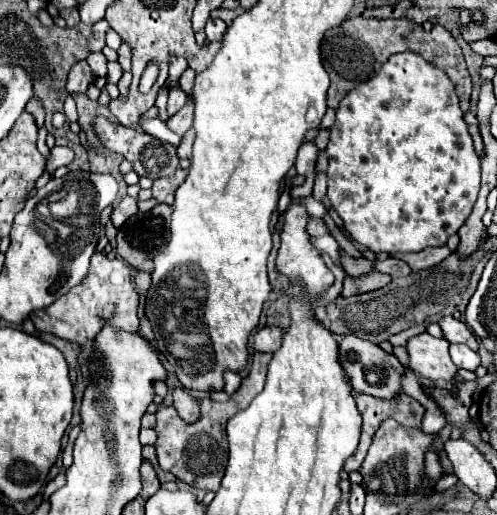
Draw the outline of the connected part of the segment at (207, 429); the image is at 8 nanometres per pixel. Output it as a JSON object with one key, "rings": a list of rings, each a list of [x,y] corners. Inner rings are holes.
{"rings":[[[256,353],[252,359],[252,371],[250,375],[242,381],[242,387],[230,397],[230,401],[226,403],[216,403],[212,399],[202,399],[200,407],[202,407],[202,417],[198,423],[188,425],[184,423],[174,407],[160,407],[156,413],[156,457],[158,457],[158,465],[162,471],[170,471],[176,479],[184,481],[186,485],[192,485],[196,489],[204,489],[204,491],[218,491],[220,489],[220,481],[224,477],[226,471],[226,461],[228,461],[228,439],[224,435],[224,423],[228,423],[228,419],[232,415],[236,415],[236,411],[242,411],[244,407],[248,407],[248,403],[262,391],[264,381],[266,381],[266,371],[268,371],[268,363],[272,359],[272,353]]]}

